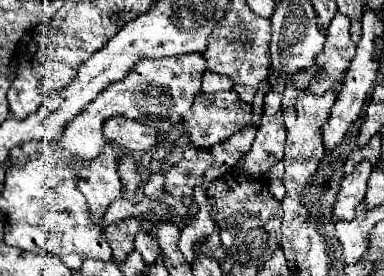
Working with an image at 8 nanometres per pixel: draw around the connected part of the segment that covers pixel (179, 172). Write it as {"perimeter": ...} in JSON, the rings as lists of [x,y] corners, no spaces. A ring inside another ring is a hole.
{"perimeter":[[[200,148],[194,160],[182,160],[164,172],[164,190],[184,202],[184,206],[192,204],[194,186],[202,182],[202,174],[210,168],[212,154],[208,148]]]}

